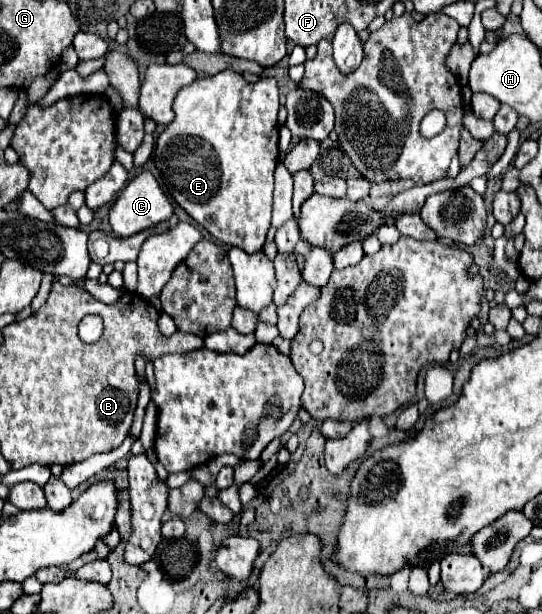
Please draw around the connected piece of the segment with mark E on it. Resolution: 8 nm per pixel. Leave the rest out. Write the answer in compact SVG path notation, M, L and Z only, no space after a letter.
M223 71L211 77L197 77L191 85L183 87L175 101L173 101L173 113L175 119L165 127L165 131L157 137L155 141L155 151L153 151L153 159L155 165L169 189L169 193L173 195L173 199L201 225L205 227L219 243L229 245L229 247L239 247L247 253L255 253L263 247L269 225L271 225L271 211L273 211L273 173L277 167L277 157L279 157L279 123L277 123L277 109L279 109L279 91L277 91L277 83L271 77L261 77L257 83L247 83L243 79L243 75L235 73L235 71Z

